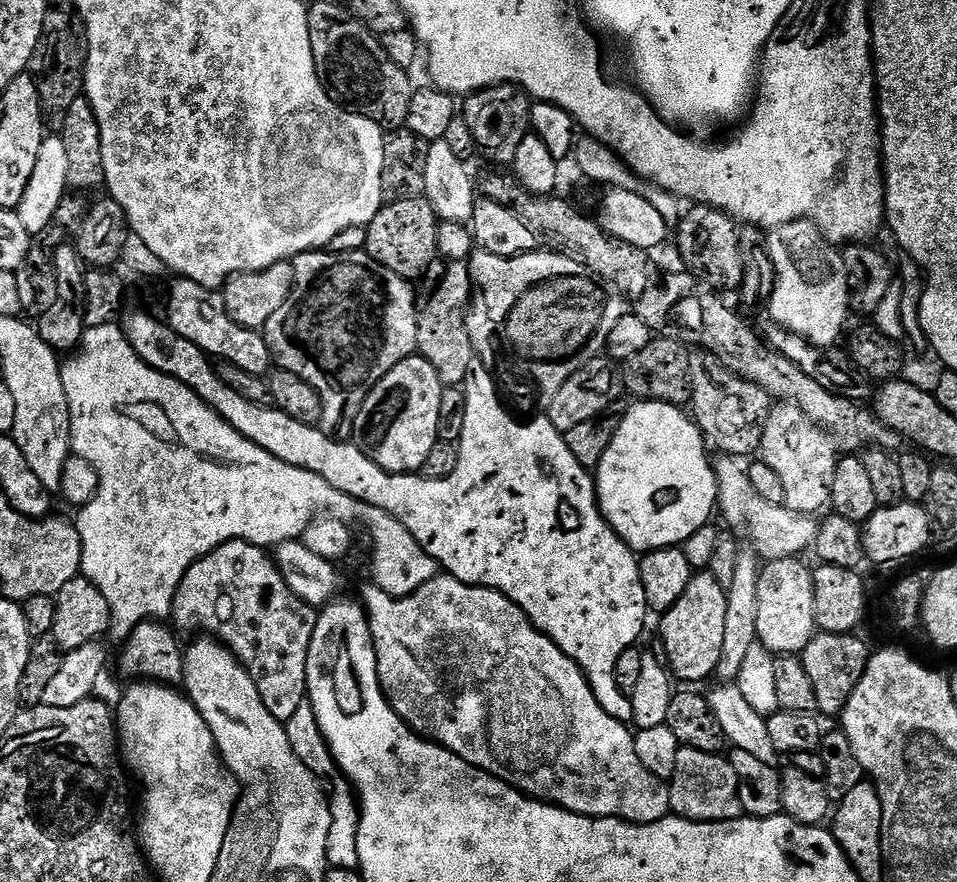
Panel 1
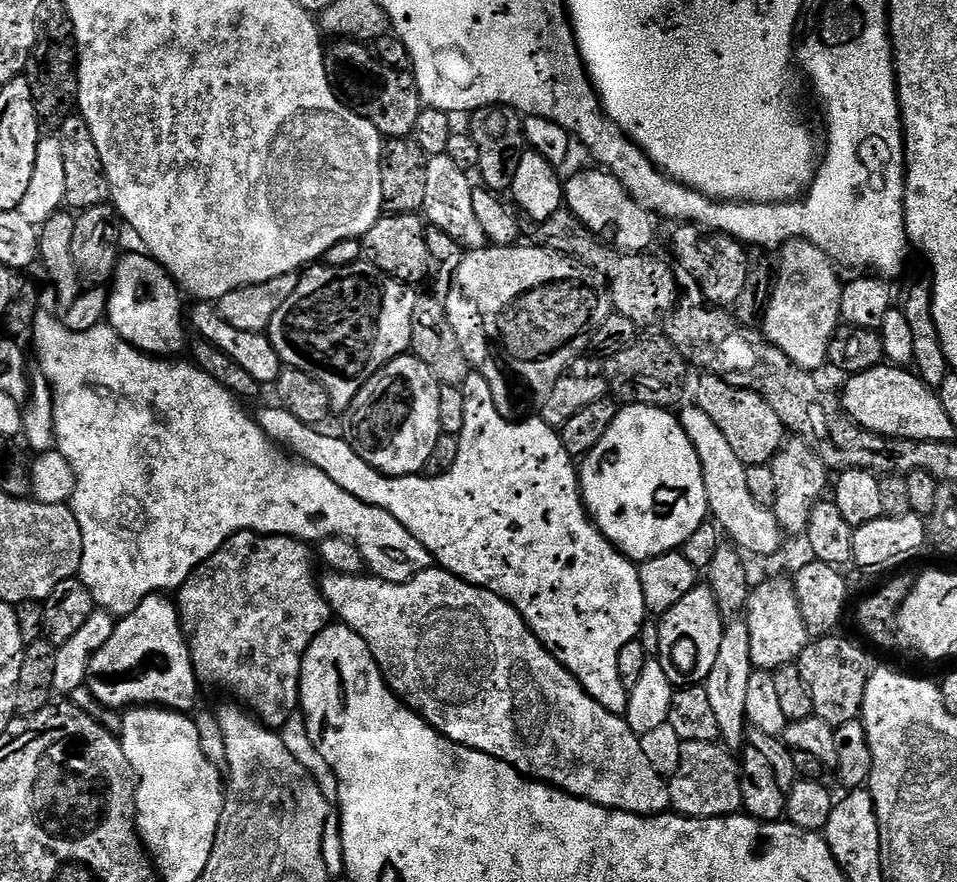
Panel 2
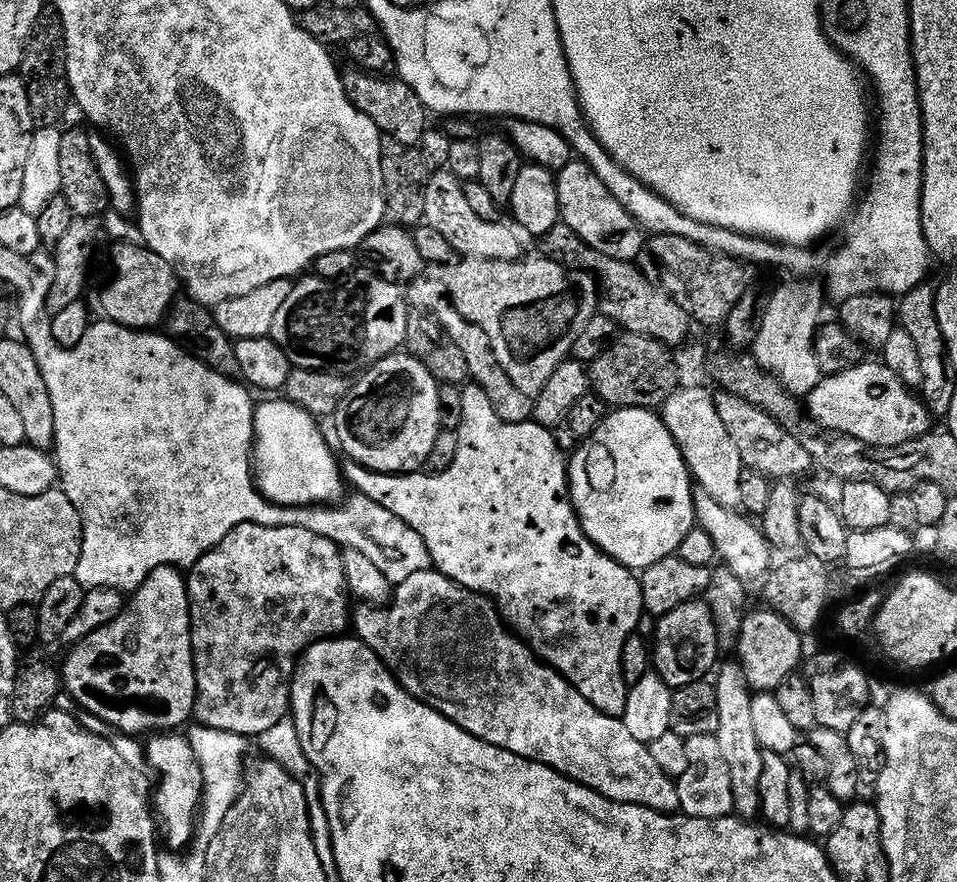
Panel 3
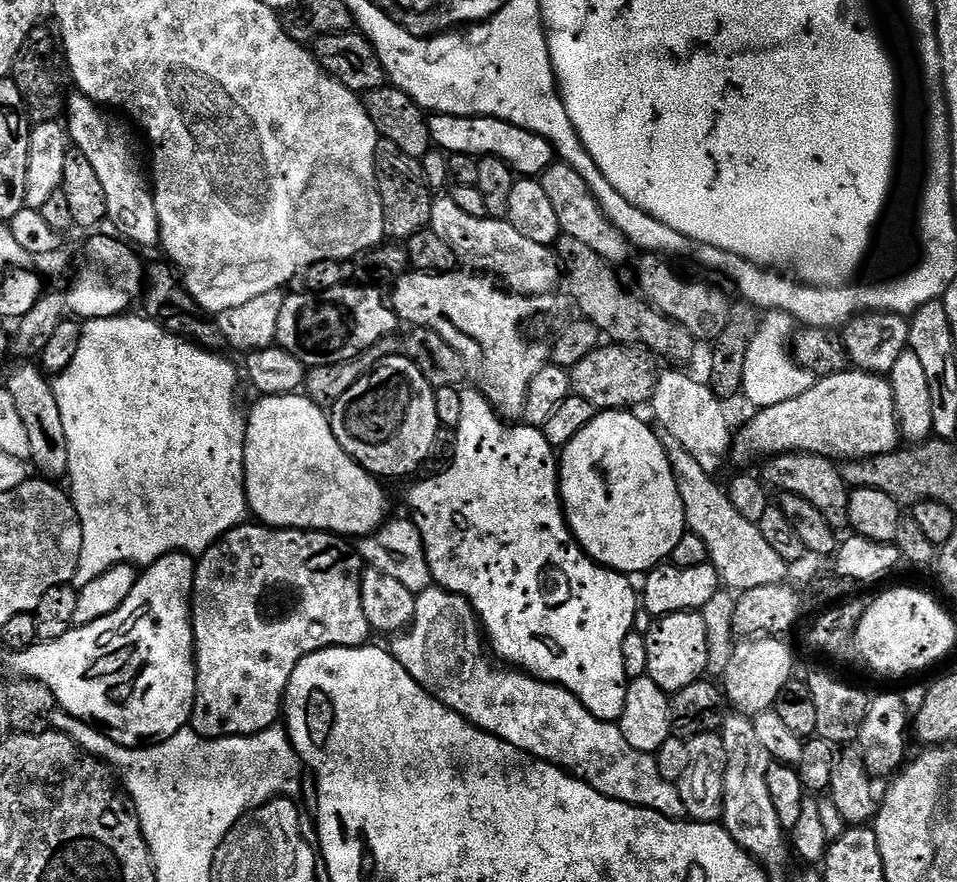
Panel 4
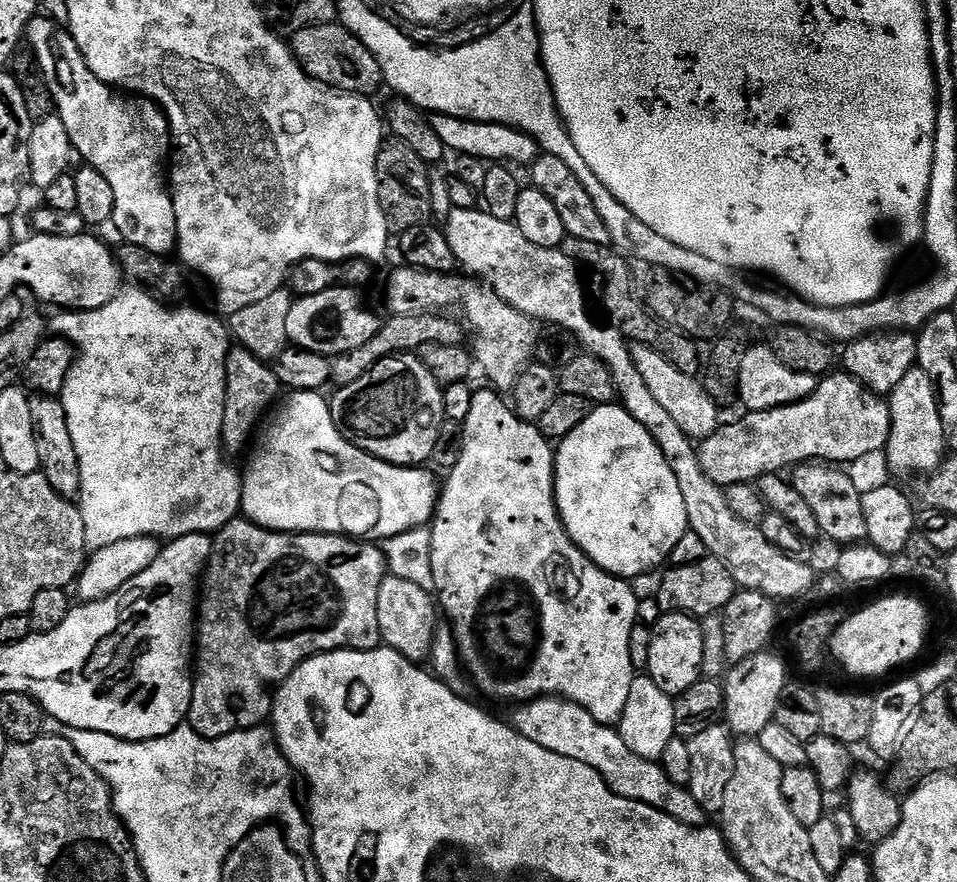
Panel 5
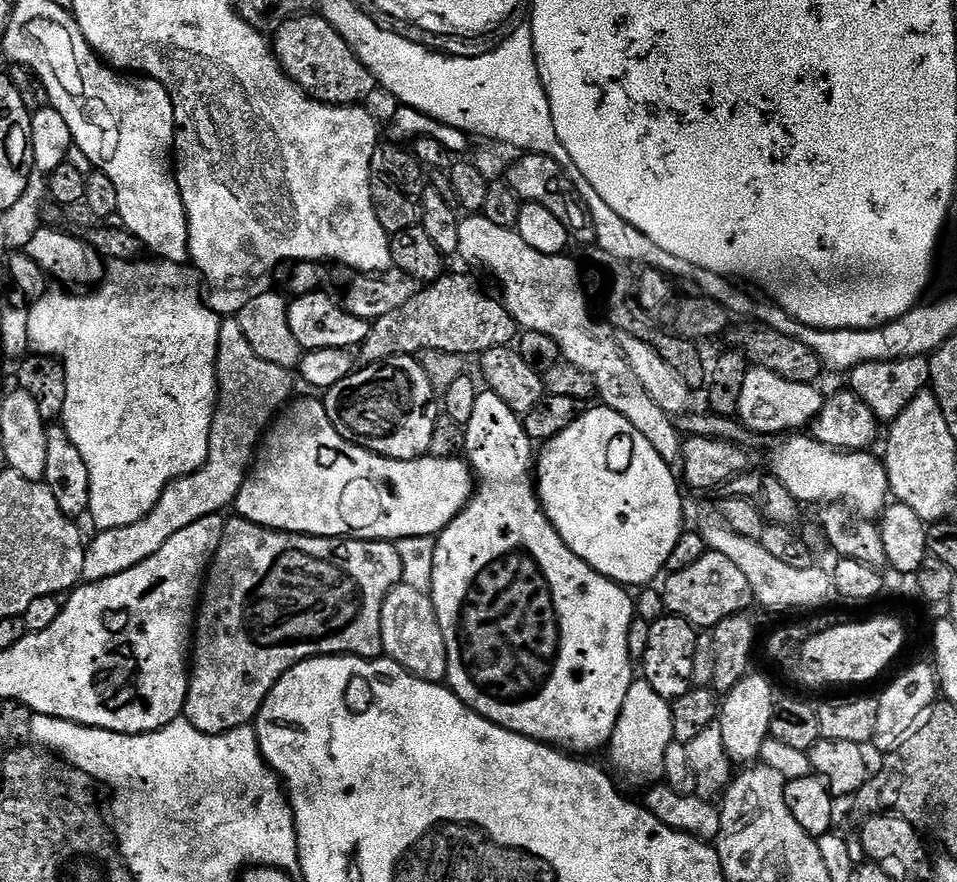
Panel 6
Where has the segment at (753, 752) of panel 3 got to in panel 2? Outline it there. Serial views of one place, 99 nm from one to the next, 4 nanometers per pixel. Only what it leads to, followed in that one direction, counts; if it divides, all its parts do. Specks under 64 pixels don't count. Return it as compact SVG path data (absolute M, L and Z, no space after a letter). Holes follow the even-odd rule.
M744 618L733 619L724 625L722 643L714 657L714 667L702 685L706 694L710 694L710 706L714 714L718 714L720 740L732 750L743 749L746 744L746 733L750 728L746 716L746 682L750 682L753 671L748 621Z

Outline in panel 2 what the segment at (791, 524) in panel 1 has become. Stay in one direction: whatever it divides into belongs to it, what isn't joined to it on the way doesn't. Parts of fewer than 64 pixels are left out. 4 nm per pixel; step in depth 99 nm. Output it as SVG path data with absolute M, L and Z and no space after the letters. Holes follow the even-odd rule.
M698 406L691 407L679 409L678 415L682 430L686 430L686 438L690 438L702 466L711 519L719 525L723 535L745 553L753 552L756 556L774 555L779 550L780 543L786 540L786 533L780 528L778 518L770 508L754 502L754 494L750 494L750 489L746 486L746 466L740 461L738 454L734 454L730 442L726 442L726 434L722 434L722 430L714 426L714 421L706 414L706 410Z

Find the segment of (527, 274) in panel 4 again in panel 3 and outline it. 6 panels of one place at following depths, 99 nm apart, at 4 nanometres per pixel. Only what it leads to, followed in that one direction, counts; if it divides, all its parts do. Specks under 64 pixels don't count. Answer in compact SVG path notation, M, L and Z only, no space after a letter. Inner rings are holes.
M440 170L429 179L424 195L424 218L434 230L450 238L457 254L473 260L519 260L520 240L504 222L486 222L470 210L466 203L464 184L447 170Z

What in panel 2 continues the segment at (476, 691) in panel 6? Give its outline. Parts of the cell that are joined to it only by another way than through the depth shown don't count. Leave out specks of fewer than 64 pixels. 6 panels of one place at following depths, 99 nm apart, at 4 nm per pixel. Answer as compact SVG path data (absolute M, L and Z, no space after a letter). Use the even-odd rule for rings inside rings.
M469 371L468 376L464 379L462 391L466 398L466 426L462 426L458 437L460 441L458 462L454 462L454 466L449 472L441 476L425 476L423 474L414 476L383 476L378 470L374 470L374 466L370 466L353 450L347 439L340 437L339 440L336 436L327 436L326 433L320 432L324 430L319 427L304 424L298 418L294 418L294 414L290 414L288 409L283 406L262 409L260 416L258 415L258 423L269 440L283 446L285 449L293 448L300 455L297 457L303 463L310 468L322 470L326 474L326 478L330 478L330 482L335 482L337 486L342 486L342 490L346 490L346 494L354 494L354 498L358 498L367 504L378 506L382 510L386 510L386 514L398 518L398 522L402 522L402 526L406 526L406 530L410 530L410 534L414 534L414 538L418 538L418 542L422 542L422 546L426 546L426 550L432 555L433 561L443 568L444 571L452 572L460 580L473 584L476 588L490 590L494 594L501 596L506 602L510 602L516 607L518 614L522 614L522 618L528 623L533 634L543 642L545 648L551 652L560 665L579 682L581 688L586 690L586 694L590 694L590 698L594 698L614 715L624 716L628 710L629 689L624 688L622 686L622 678L618 678L618 650L622 650L622 646L626 646L626 642L639 637L640 628L646 619L640 569L624 553L617 550L601 534L600 529L592 523L592 518L588 515L588 509L584 506L584 498L580 495L580 477L577 465L574 463L572 455L566 450L566 446L562 446L559 431L548 425L545 420L539 418L524 420L521 424L515 424L515 419L501 414L496 408L490 386L481 372Z

